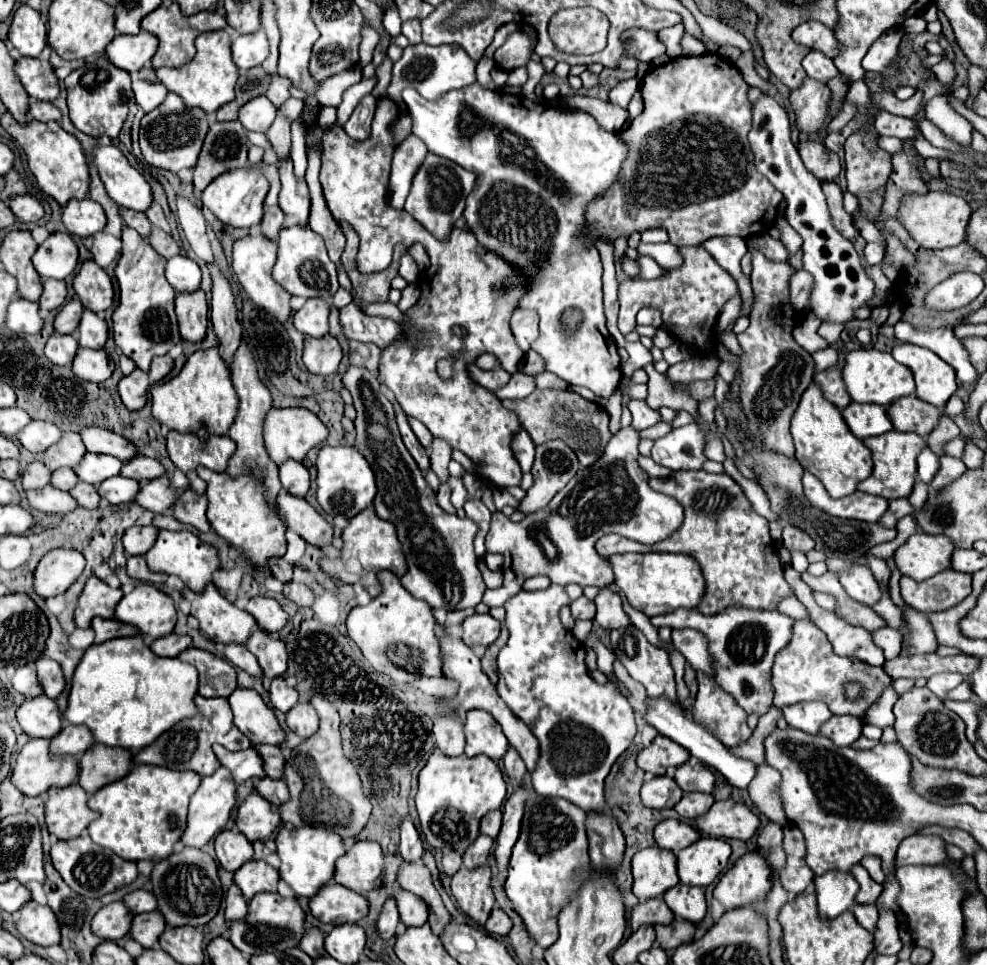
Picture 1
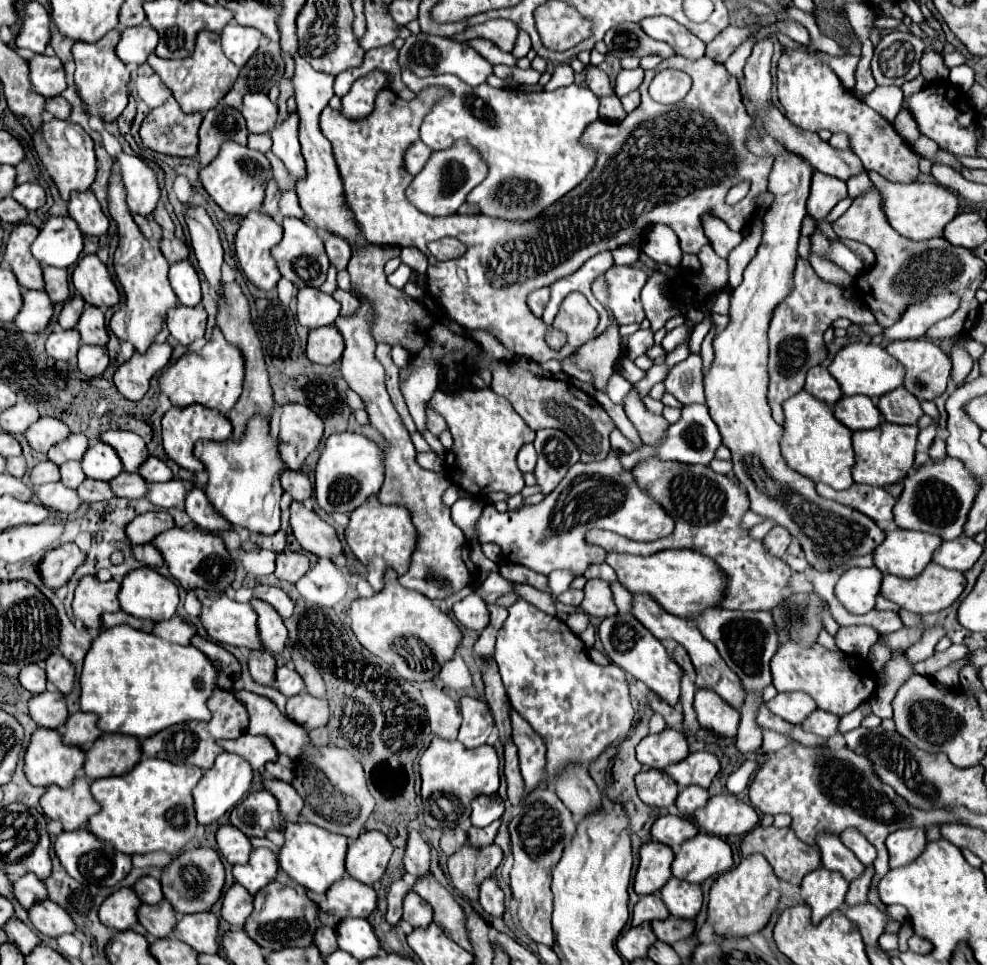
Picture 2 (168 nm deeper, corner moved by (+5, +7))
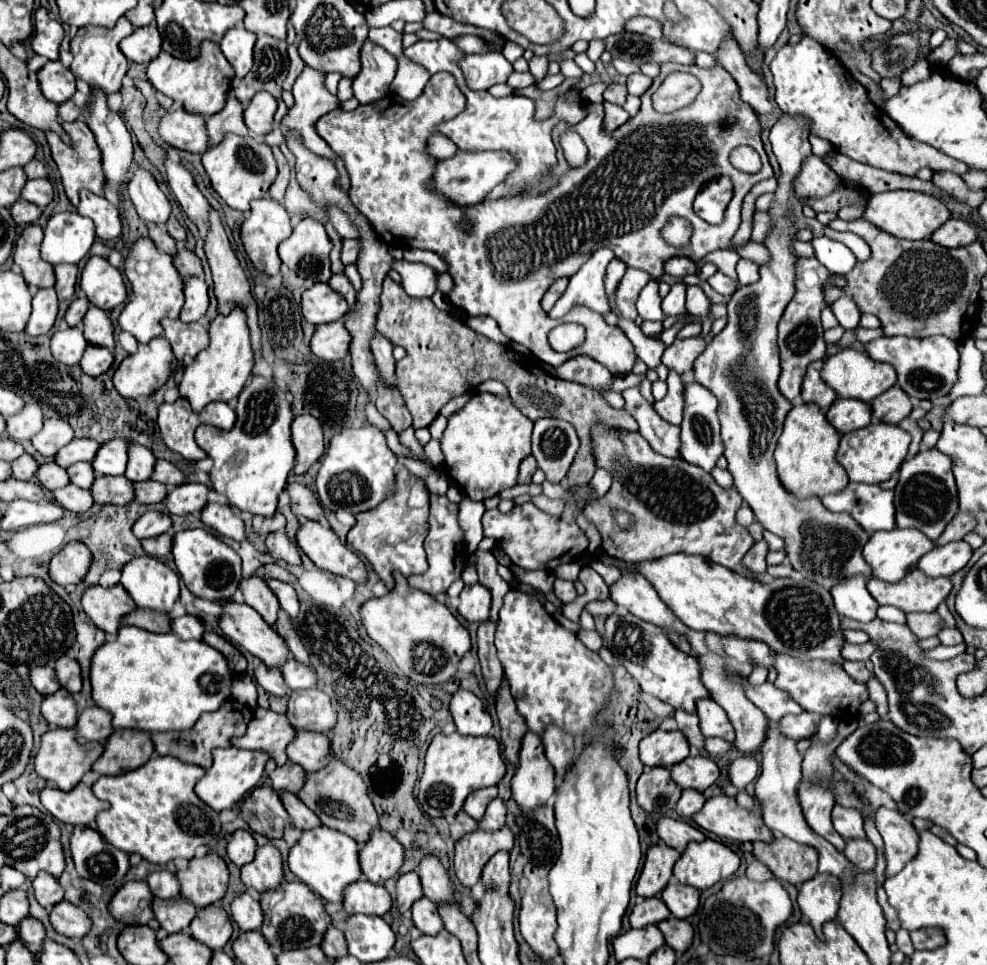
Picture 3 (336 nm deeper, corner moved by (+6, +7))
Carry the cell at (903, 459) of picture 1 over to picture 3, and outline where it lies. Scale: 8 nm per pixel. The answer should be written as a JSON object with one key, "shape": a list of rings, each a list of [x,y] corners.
{"shape":[[[871,423],[863,429],[845,433],[841,437],[841,447],[837,451],[837,459],[845,467],[849,481],[881,483],[881,481],[887,481],[901,467],[901,463],[907,457],[909,443],[911,443],[911,435],[905,429],[901,429],[899,425]]]}

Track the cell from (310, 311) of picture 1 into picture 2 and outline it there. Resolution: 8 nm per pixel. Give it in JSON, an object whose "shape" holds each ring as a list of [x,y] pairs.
{"shape":[[[304,287],[298,291],[298,321],[308,329],[332,325],[340,315],[340,303],[320,289]]]}

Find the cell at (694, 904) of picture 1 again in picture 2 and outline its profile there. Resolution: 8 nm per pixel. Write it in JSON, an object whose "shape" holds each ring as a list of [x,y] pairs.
{"shape":[[[672,877],[660,891],[668,911],[680,919],[696,919],[702,909],[702,889],[696,883],[688,883]]]}

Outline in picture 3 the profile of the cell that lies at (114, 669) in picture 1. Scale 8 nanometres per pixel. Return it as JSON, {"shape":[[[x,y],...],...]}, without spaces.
{"shape":[[[121,625],[117,639],[115,641],[105,641],[93,655],[91,659],[91,671],[89,671],[89,681],[91,681],[91,697],[95,701],[97,707],[109,711],[113,715],[113,727],[115,729],[139,729],[139,731],[147,731],[147,733],[157,733],[157,731],[181,731],[187,727],[193,727],[197,723],[197,719],[203,713],[211,713],[217,711],[223,703],[223,699],[229,699],[229,687],[231,687],[231,673],[227,667],[227,661],[223,659],[223,655],[219,655],[219,651],[215,651],[213,647],[207,647],[203,641],[181,641],[175,633],[149,633],[131,625]]]}

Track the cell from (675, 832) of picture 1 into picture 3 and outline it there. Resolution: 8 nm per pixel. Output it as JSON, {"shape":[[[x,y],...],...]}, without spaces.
{"shape":[[[663,817],[657,821],[657,835],[659,835],[659,839],[663,839],[669,847],[677,849],[679,853],[687,847],[687,843],[705,839],[705,835],[699,829],[691,827],[685,821],[669,819],[669,817]]]}

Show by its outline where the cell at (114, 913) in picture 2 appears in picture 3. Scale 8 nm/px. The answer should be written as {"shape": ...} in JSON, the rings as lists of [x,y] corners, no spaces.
{"shape":[[[143,881],[125,883],[111,899],[109,913],[125,925],[147,925],[153,919],[151,891]]]}

